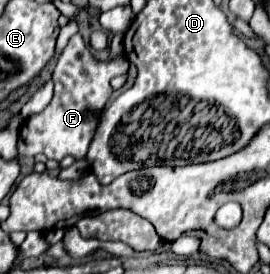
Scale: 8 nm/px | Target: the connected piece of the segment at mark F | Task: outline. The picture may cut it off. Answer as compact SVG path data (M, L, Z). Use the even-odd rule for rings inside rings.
M75 34L55 66L53 100L43 112L31 116L21 124L19 156L35 156L39 152L45 152L47 158L53 158L57 162L61 162L65 156L73 156L77 160L85 158L97 128L97 118L113 94L109 82L113 76L125 74L127 70L129 70L129 62L125 56L119 56L109 62L93 60L93 56L87 52L81 34Z

